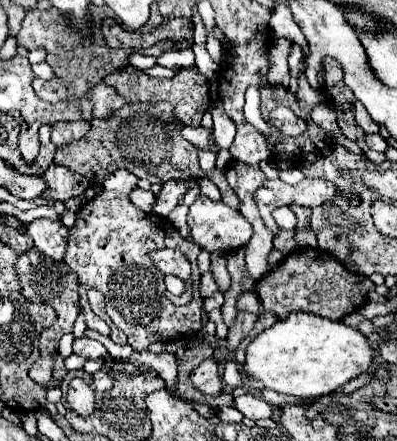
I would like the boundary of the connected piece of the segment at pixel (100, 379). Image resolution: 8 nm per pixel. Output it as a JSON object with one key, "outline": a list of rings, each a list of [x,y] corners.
{"outline":[[[105,365],[101,371],[97,371],[95,375],[93,375],[93,381],[95,381],[95,389],[99,389],[99,391],[107,391],[111,385],[113,385],[113,379],[107,375],[107,371],[105,369],[109,369],[111,365]]]}

